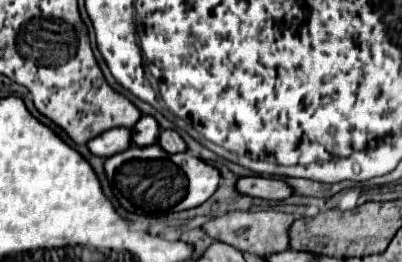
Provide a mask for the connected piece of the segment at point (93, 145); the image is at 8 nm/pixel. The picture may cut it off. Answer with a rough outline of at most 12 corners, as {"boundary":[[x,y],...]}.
{"boundary":[[109,129],[87,143],[97,157],[111,157],[131,145],[131,131]]}

